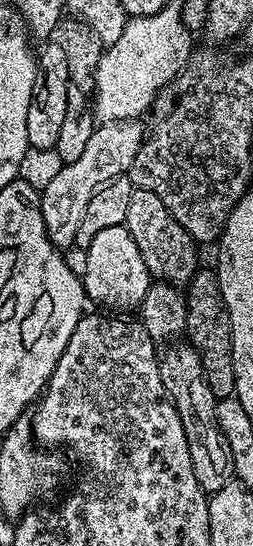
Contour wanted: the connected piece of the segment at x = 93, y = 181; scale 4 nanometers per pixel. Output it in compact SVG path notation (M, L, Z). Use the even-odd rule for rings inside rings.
M125 119L119 123L103 123L95 126L83 156L77 161L63 164L41 188L41 213L44 216L45 231L54 246L59 249L71 248L76 232L80 229L88 203L104 184L116 176L127 174L144 138L144 127L139 120Z

